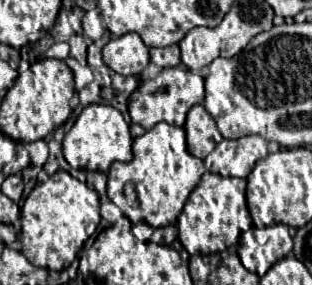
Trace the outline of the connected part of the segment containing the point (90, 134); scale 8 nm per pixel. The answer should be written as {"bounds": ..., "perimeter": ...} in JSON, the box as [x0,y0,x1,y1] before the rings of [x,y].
{"bounds":[63,105,131,173],"perimeter":[[[87,105],[63,139],[63,155],[73,169],[107,173],[113,161],[131,161],[131,135],[123,115],[111,105]]]}

